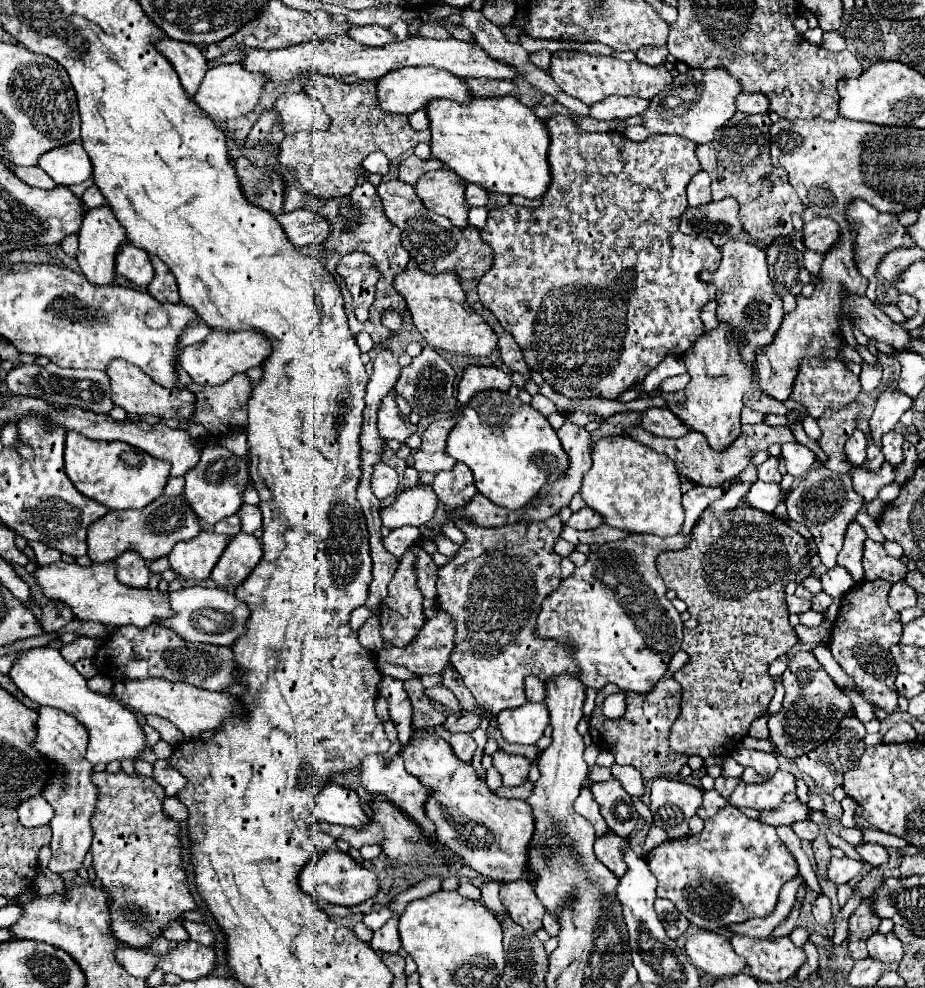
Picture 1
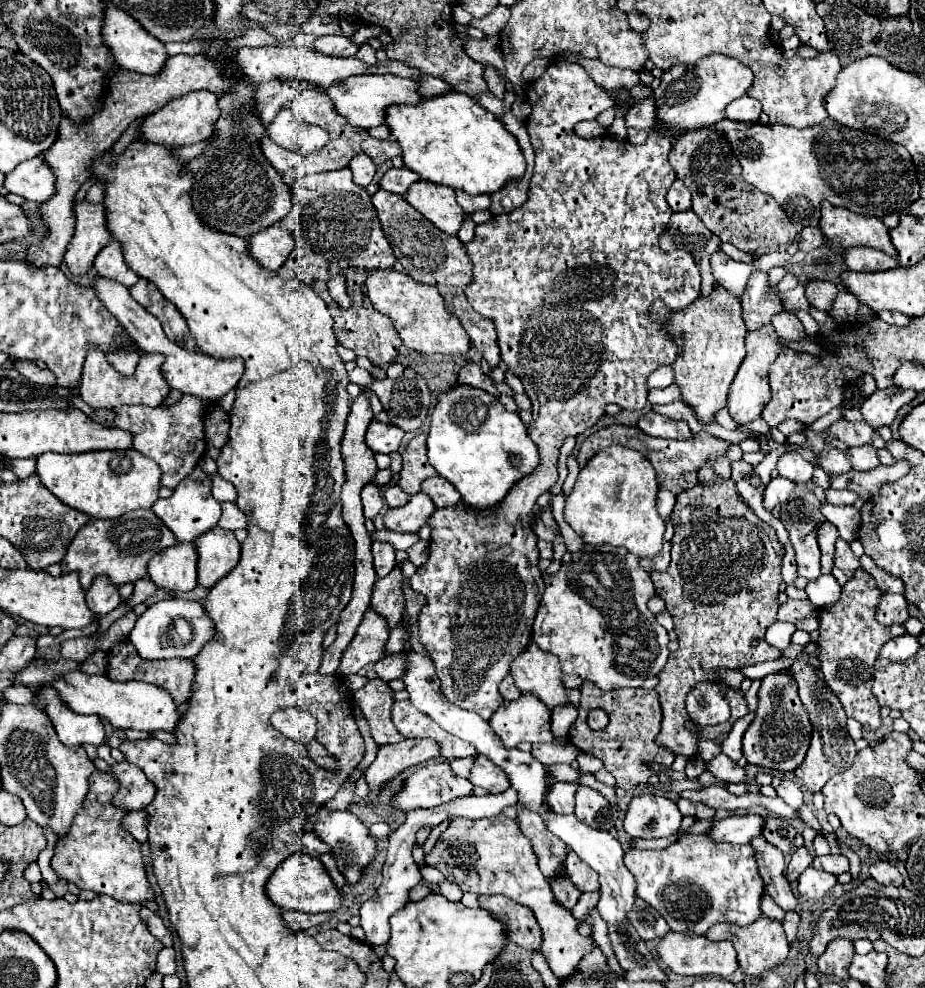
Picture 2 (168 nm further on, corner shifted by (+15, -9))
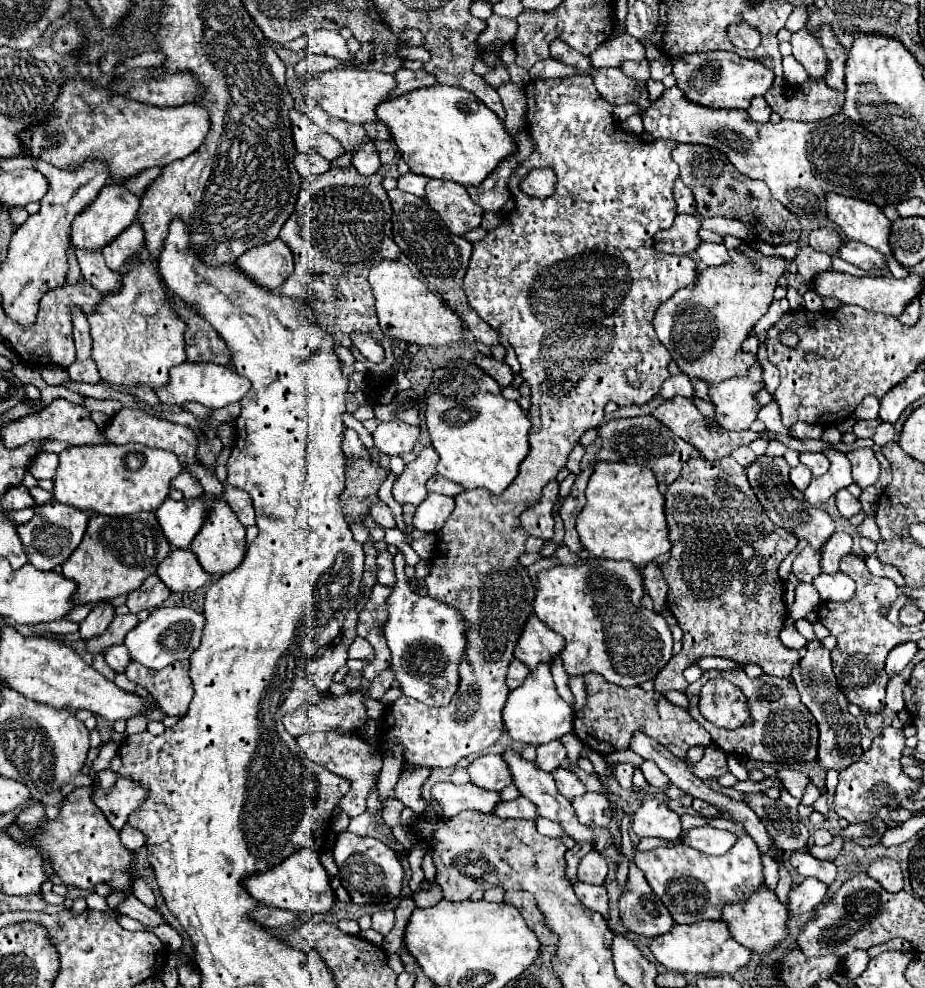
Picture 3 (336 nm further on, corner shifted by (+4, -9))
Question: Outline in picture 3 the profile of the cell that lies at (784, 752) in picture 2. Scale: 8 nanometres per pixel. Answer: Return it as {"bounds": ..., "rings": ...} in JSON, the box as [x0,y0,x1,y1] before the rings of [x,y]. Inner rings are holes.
{"bounds":[686,669,818,765],"rings":[[[712,669],[712,671],[704,671],[698,681],[688,685],[686,697],[690,701],[688,713],[712,735],[712,741],[722,751],[726,751],[728,755],[748,757],[748,759],[764,761],[764,763],[774,763],[776,761],[780,765],[794,765],[794,763],[804,763],[804,761],[814,761],[816,759],[816,751],[818,751],[816,721],[814,721],[812,713],[802,705],[794,683],[788,681],[788,679],[768,677],[768,675],[760,675],[756,679],[750,679],[748,675],[744,675],[742,669],[732,669],[732,671]],[[712,677],[724,677],[730,683],[734,683],[736,687],[740,687],[744,697],[748,699],[748,707],[750,707],[750,713],[752,713],[752,719],[754,719],[754,723],[750,727],[738,727],[734,731],[726,731],[726,729],[714,727],[710,721],[706,721],[700,715],[698,693],[700,693],[700,687]]]}

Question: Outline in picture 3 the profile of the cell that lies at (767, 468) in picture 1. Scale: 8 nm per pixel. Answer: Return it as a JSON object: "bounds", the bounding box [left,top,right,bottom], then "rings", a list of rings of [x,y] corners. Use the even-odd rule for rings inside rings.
{"bounds":[730,447,756,467],"rings":[[[736,447],[736,449],[730,453],[730,457],[732,457],[736,463],[740,463],[742,467],[750,465],[752,461],[756,461],[756,455],[752,453],[750,447]]]}

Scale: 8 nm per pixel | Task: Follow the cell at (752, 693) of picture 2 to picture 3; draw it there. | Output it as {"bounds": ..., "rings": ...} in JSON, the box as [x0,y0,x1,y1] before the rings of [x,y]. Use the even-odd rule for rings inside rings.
{"bounds":[692,745,728,781],"rings":[[[710,745],[704,751],[704,757],[698,763],[692,765],[692,773],[696,777],[700,777],[702,781],[714,779],[714,777],[718,779],[726,771],[728,771],[728,767],[726,767],[726,753],[720,747],[714,747],[714,745]]]}

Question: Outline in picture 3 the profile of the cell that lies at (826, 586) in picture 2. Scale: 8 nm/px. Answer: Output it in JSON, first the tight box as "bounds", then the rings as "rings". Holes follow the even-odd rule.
{"bounds":[814,573,856,601],"rings":[[[820,573],[814,579],[814,587],[818,589],[822,601],[848,601],[856,589],[854,581],[844,573],[834,573],[834,575]]]}

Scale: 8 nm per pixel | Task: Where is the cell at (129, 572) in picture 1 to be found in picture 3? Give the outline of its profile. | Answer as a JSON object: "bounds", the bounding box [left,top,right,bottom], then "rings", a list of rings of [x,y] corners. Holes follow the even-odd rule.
{"bounds":[80,603,114,641],"rings":[[[98,603],[90,611],[90,615],[80,623],[80,637],[84,641],[92,637],[100,637],[108,629],[112,619],[114,619],[114,607],[110,607],[108,603]]]}

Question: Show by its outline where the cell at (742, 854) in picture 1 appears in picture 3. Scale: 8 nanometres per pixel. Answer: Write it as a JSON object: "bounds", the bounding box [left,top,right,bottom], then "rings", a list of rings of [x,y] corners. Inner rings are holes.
{"bounds":[634,835,764,925],"rings":[[[750,835],[740,837],[734,847],[720,857],[700,853],[686,845],[674,845],[638,851],[634,863],[644,871],[650,887],[662,899],[674,921],[684,925],[720,919],[722,907],[726,903],[744,901],[764,881],[760,853]]]}

